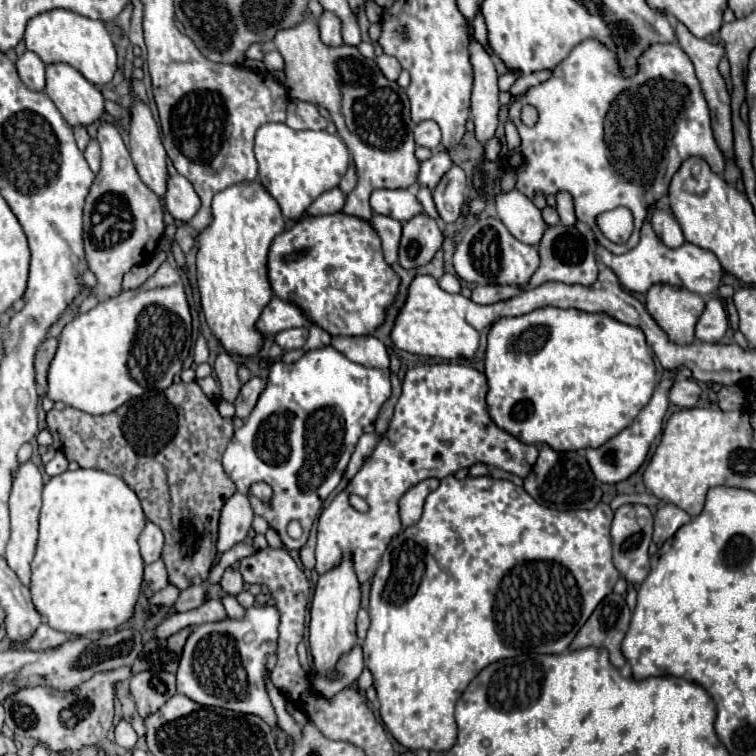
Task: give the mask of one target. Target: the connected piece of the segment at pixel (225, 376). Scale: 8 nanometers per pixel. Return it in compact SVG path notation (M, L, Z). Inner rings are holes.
M220 352L216 356L216 362L214 362L214 370L218 374L218 380L220 380L220 386L222 386L222 398L228 400L228 402L234 402L234 398L238 396L240 392L240 380L238 380L238 374L236 374L236 362L234 358L228 354L228 352Z

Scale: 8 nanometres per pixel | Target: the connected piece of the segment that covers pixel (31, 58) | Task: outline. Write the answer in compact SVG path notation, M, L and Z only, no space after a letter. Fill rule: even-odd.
M26 50L22 56L18 56L16 68L18 68L20 80L30 90L44 90L44 84L46 84L46 64L34 52Z

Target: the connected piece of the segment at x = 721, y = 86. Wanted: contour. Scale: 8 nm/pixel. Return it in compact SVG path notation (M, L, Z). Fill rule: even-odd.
M678 22L674 26L674 32L676 32L676 40L680 44L680 48L688 54L688 58L692 60L694 68L696 68L696 78L702 86L702 92L704 92L704 98L710 106L710 116L712 116L712 130L714 130L714 138L720 146L720 150L724 152L726 158L734 158L734 142L732 142L732 120L730 120L730 94L726 90L726 84L718 72L718 62L720 58L724 56L724 48L720 44L712 44L710 40L702 40L702 38L696 38L682 22Z

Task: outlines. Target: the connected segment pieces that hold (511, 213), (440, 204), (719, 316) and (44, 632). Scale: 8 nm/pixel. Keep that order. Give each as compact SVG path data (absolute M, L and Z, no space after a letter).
M516 188L510 192L500 192L496 196L496 210L498 218L514 238L532 246L540 242L546 230L546 222L528 196L524 196Z
M452 166L434 188L434 202L444 222L456 222L466 202L466 174L460 166Z
M712 298L706 302L706 310L696 324L696 340L718 342L728 330L728 318L720 300Z
M42 624L28 642L14 644L14 648L18 648L18 650L48 650L48 648L56 648L56 646L64 644L66 640L68 640L68 636L64 632L58 632L58 630L50 628L48 624Z

